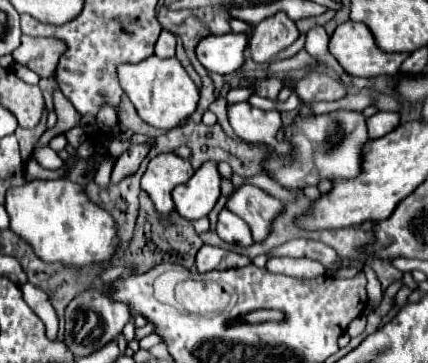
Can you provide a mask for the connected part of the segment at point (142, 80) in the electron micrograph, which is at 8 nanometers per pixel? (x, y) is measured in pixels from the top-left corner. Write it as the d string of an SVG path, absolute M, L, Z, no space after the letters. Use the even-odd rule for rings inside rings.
M147 58L137 64L117 64L117 76L123 92L129 96L129 100L135 104L137 114L141 120L151 124L153 128L159 130L171 130L183 120L189 118L189 114L195 110L197 100L199 100L199 88L195 82L189 78L185 68L177 58ZM155 96L155 98L151 98Z

